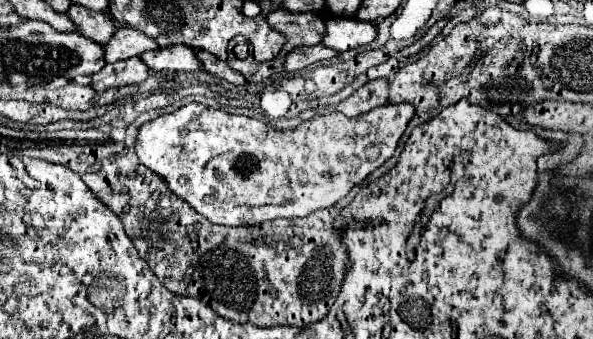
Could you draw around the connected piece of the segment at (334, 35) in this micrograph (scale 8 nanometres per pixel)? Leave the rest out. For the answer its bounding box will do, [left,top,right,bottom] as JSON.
[321,18,377,52]

